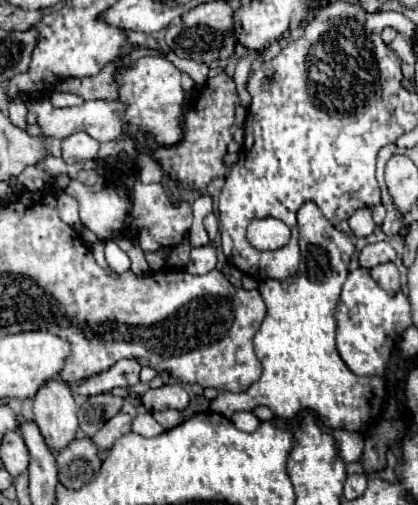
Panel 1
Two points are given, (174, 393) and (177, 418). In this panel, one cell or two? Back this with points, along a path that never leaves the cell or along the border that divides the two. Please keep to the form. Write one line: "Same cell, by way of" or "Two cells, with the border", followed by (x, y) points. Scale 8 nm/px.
Two cells, with the border (152, 413), (168, 409), (175, 409), (181, 411)

